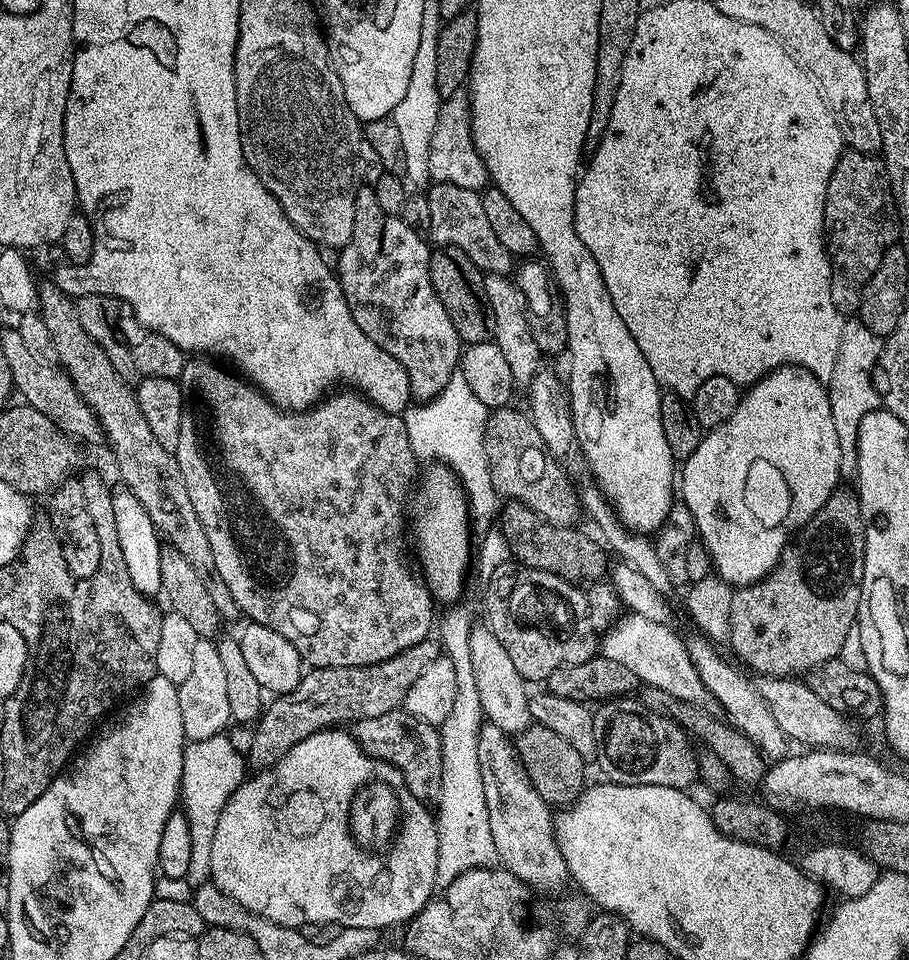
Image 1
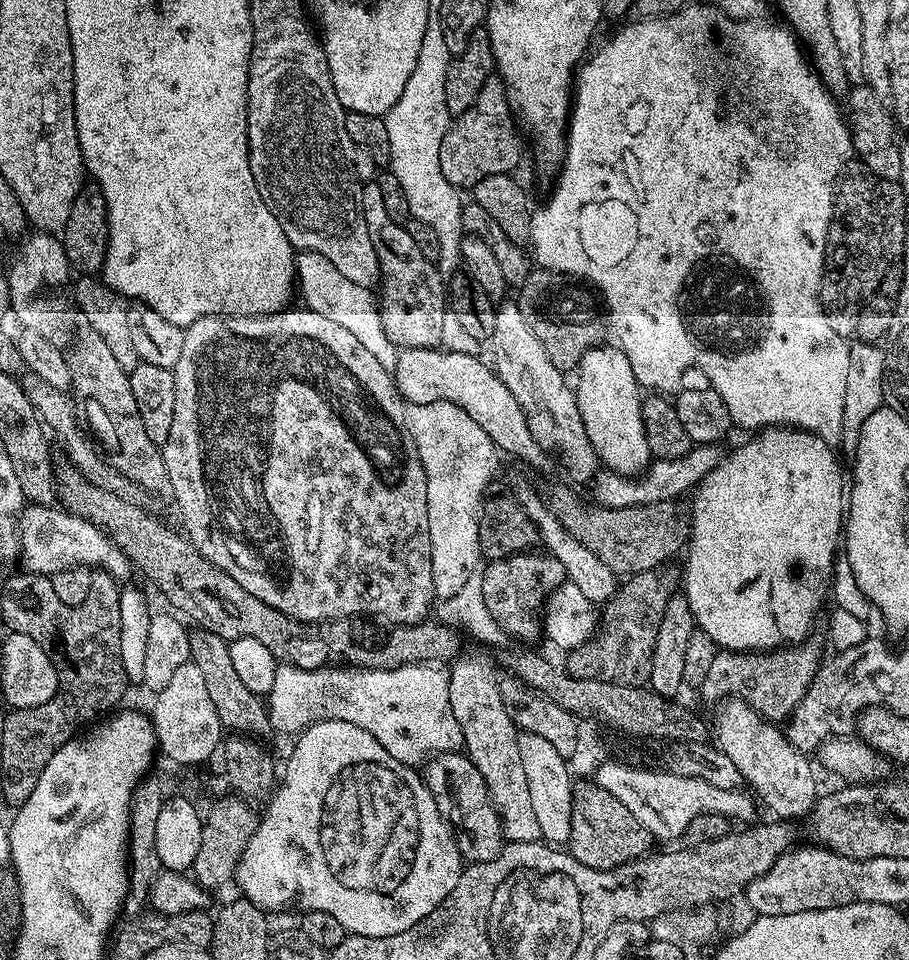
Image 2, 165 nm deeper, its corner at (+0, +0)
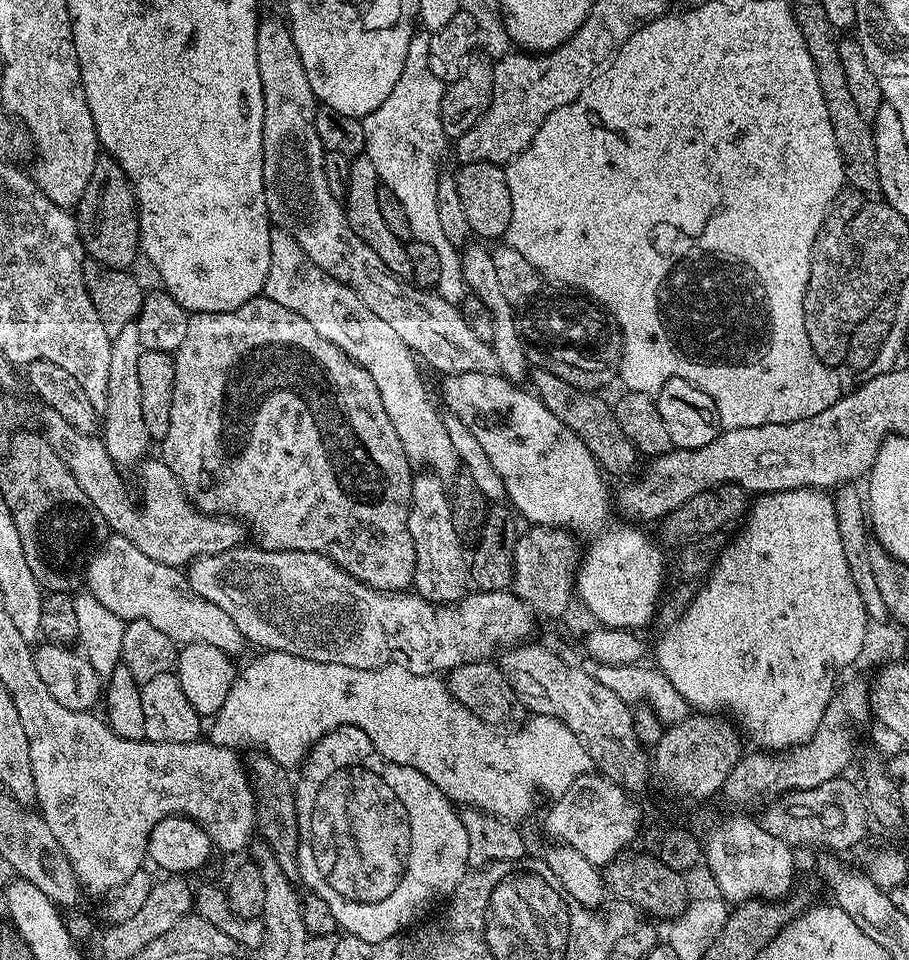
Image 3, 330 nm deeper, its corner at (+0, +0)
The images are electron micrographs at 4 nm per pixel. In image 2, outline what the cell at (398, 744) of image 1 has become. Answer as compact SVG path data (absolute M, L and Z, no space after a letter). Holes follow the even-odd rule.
M463 751L438 752L423 765L422 775L444 819L453 829L461 828L461 832L455 833L461 857L468 864L490 862L490 858L494 858L504 847L506 837L500 825L500 815L494 810L486 778L478 774L478 766L474 766Z

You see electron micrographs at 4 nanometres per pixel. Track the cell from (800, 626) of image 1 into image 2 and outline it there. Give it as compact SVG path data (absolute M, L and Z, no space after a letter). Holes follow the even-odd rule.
M801 642L791 646L781 646L775 650L766 652L729 652L727 650L717 651L714 663L710 670L706 670L704 683L699 685L701 692L708 700L727 701L729 698L744 700L755 712L760 713L768 722L784 722L791 717L792 712L802 702L810 682L814 682L816 671L822 663L822 655L812 642Z

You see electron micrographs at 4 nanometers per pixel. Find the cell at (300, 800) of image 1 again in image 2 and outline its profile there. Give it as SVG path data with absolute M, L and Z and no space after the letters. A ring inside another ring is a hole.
M319 720L317 724L311 724L310 727L304 729L295 737L296 745L292 748L292 757L288 760L288 765L285 766L284 772L282 768L282 779L279 781L278 787L273 791L270 799L267 801L264 814L259 817L256 829L253 830L253 836L246 842L245 849L242 850L240 860L237 863L237 868L234 877L234 884L241 888L243 899L254 902L258 907L267 910L269 913L276 912L279 908L300 908L301 913L309 912L310 910L326 910L326 914L334 914L334 918L338 918L338 922L342 922L345 933L354 936L369 936L370 938L386 938L390 934L402 934L402 930L410 930L410 926L414 926L418 922L422 922L422 918L426 918L426 914L430 914L430 910L434 910L446 898L446 894L450 894L450 890L454 890L454 886L458 886L458 878L462 871L462 857L453 829L450 827L447 820L438 810L438 806L434 802L434 794L428 789L425 784L423 775L415 767L398 762L398 758L390 758L390 754L386 754L386 750L378 742L378 738L374 738L374 734L370 734L366 730L362 730L362 726L354 726L354 722L342 722L341 720Z

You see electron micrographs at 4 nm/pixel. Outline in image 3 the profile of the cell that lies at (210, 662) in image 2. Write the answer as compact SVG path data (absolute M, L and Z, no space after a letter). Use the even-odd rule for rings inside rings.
M258 754L248 769L251 776L253 792L256 798L256 820L261 839L270 846L282 872L288 880L299 879L297 850L300 848L300 831L298 830L297 802L295 787L289 771L274 762L267 754Z

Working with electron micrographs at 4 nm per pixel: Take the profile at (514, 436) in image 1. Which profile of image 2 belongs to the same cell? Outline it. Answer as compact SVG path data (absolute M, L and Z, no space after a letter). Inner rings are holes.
M568 488L554 489L552 497L548 496L546 500L548 507L565 530L578 538L586 550L598 554L598 558L602 558L617 577L642 574L669 563L672 555L679 548L681 551L690 539L689 513L685 509L683 512L675 499L650 505L631 505L629 508L604 508L591 503L580 504L579 498L571 492L573 489Z

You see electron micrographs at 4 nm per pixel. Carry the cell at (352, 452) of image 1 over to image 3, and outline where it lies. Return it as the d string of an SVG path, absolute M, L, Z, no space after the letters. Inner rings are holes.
M263 294L246 301L229 312L193 312L186 326L186 338L174 354L174 406L170 406L170 430L162 441L162 459L184 487L188 499L202 512L235 518L256 531L259 547L271 552L320 552L342 570L358 578L377 592L402 592L413 587L416 569L414 538L410 538L408 515L412 505L413 461L409 460L390 414L382 406L382 394L374 386L374 378L358 362L354 362L334 342L322 338L302 314L274 302Z

